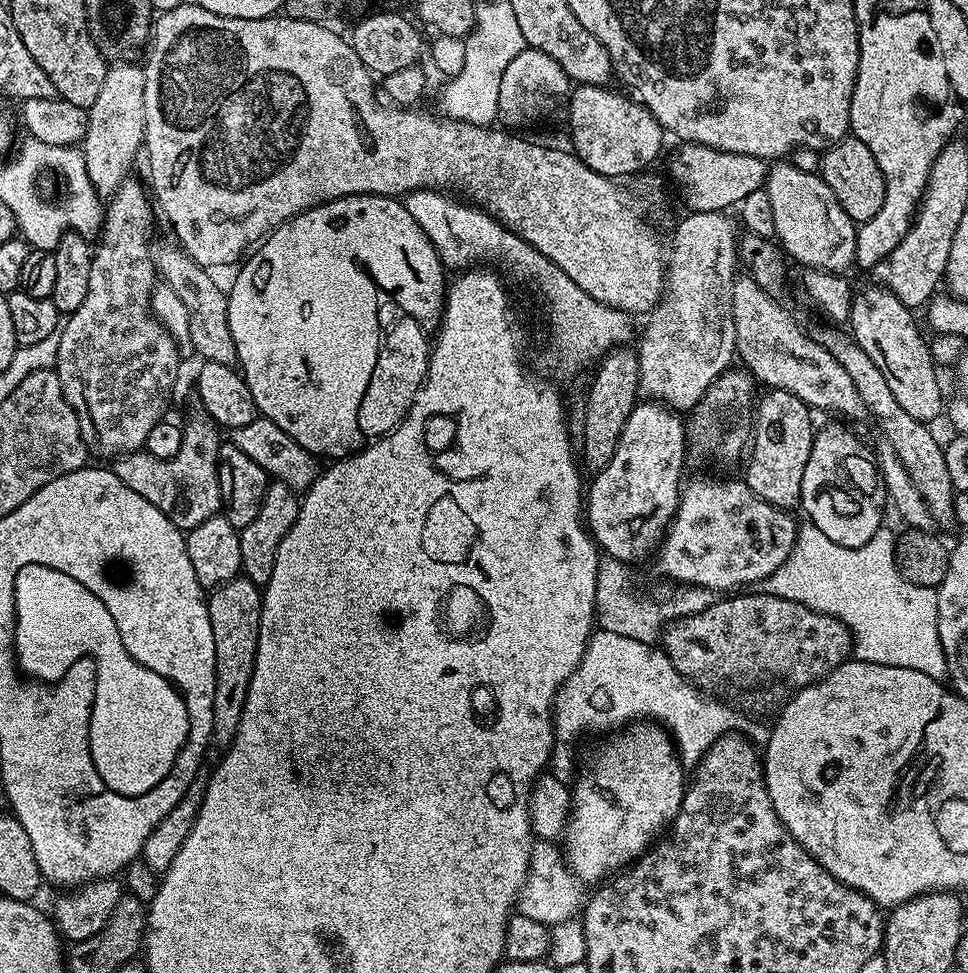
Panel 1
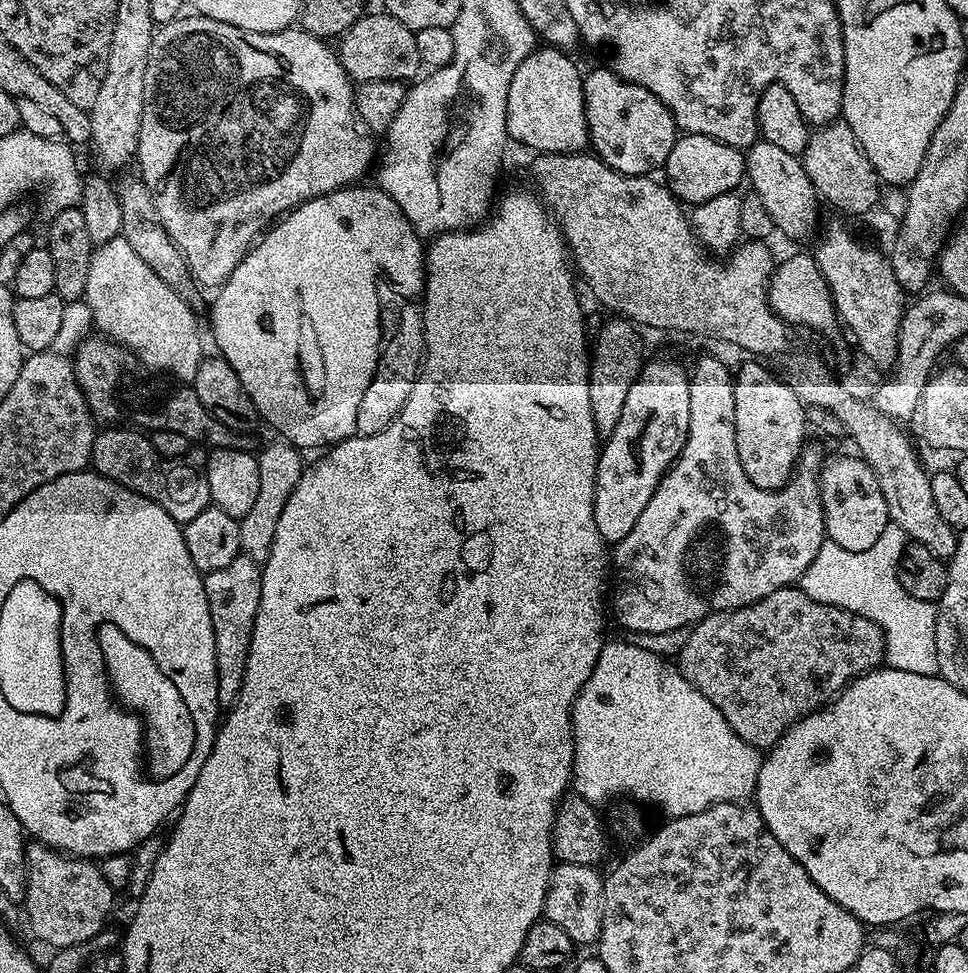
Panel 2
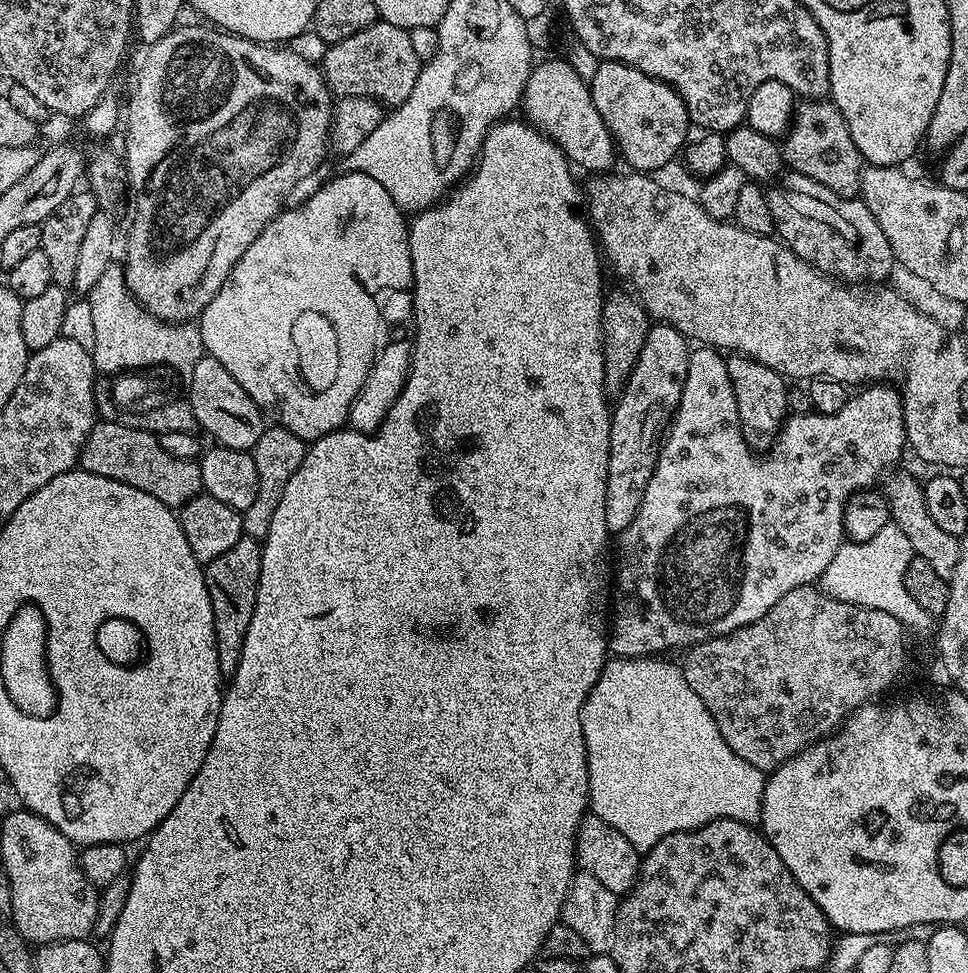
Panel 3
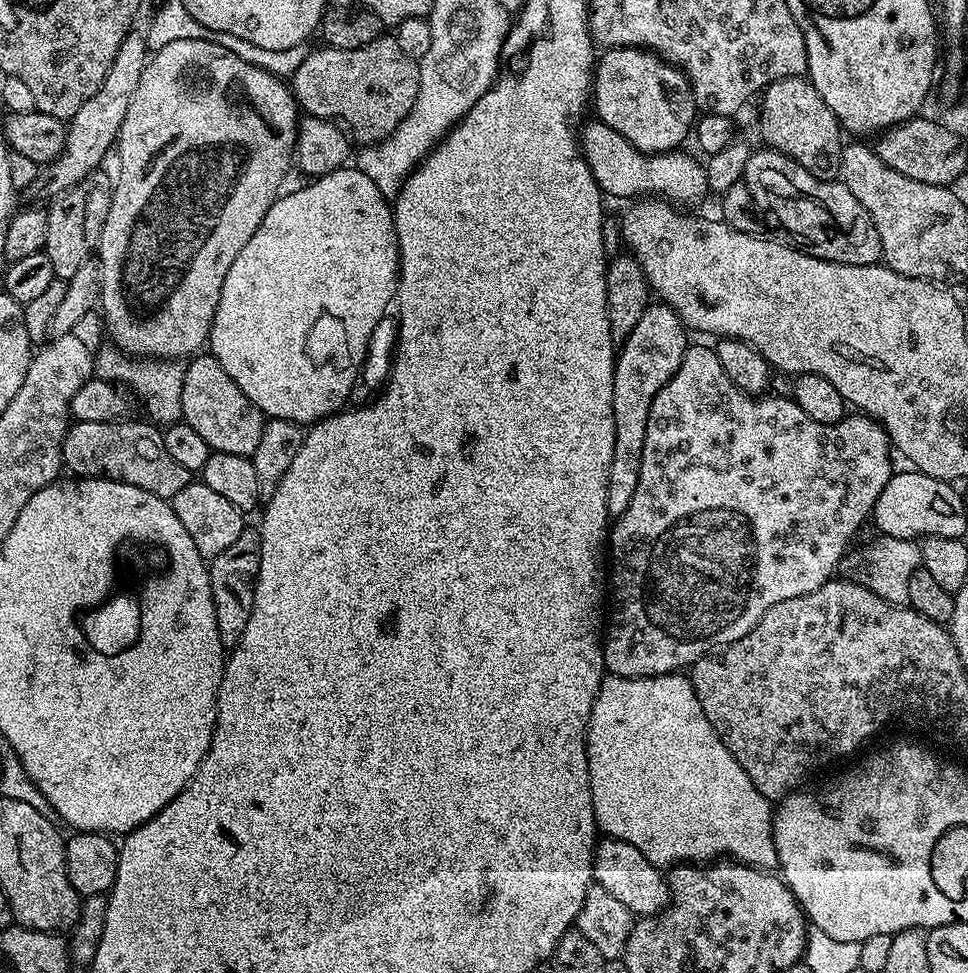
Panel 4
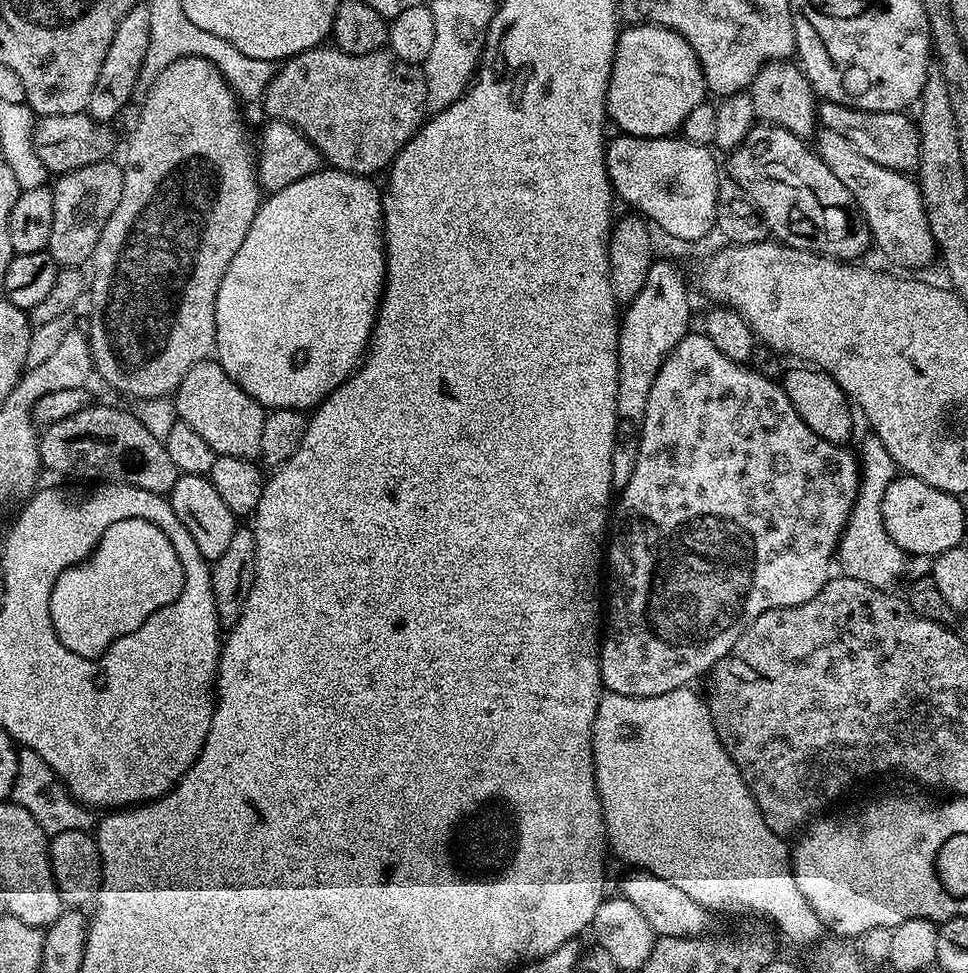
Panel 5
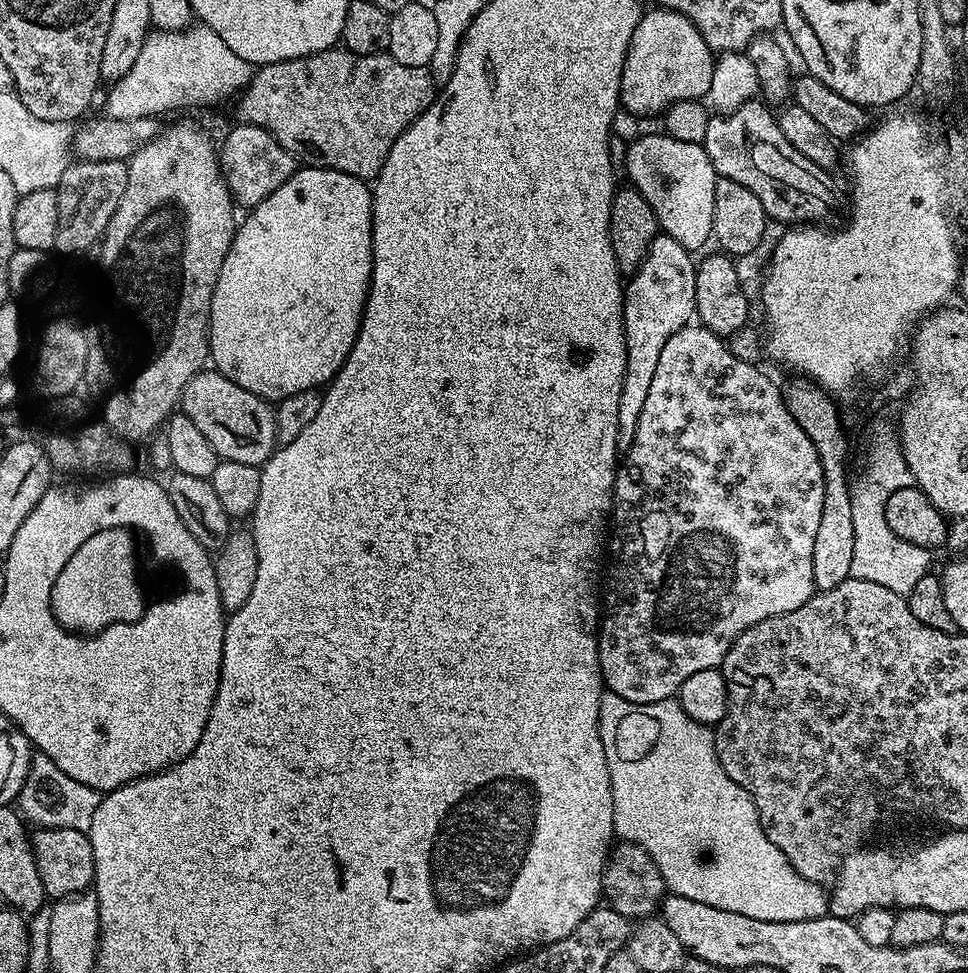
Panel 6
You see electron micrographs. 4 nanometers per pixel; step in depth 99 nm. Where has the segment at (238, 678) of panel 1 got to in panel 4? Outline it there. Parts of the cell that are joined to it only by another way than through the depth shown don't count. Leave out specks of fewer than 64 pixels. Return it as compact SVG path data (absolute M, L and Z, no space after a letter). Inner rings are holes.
M246 526L235 542L208 564L214 614L218 622L220 641L224 643L225 649L230 650L238 643L242 638L242 630L246 630L246 622L250 622L250 610L254 610L254 590L261 562L262 538L259 527Z

